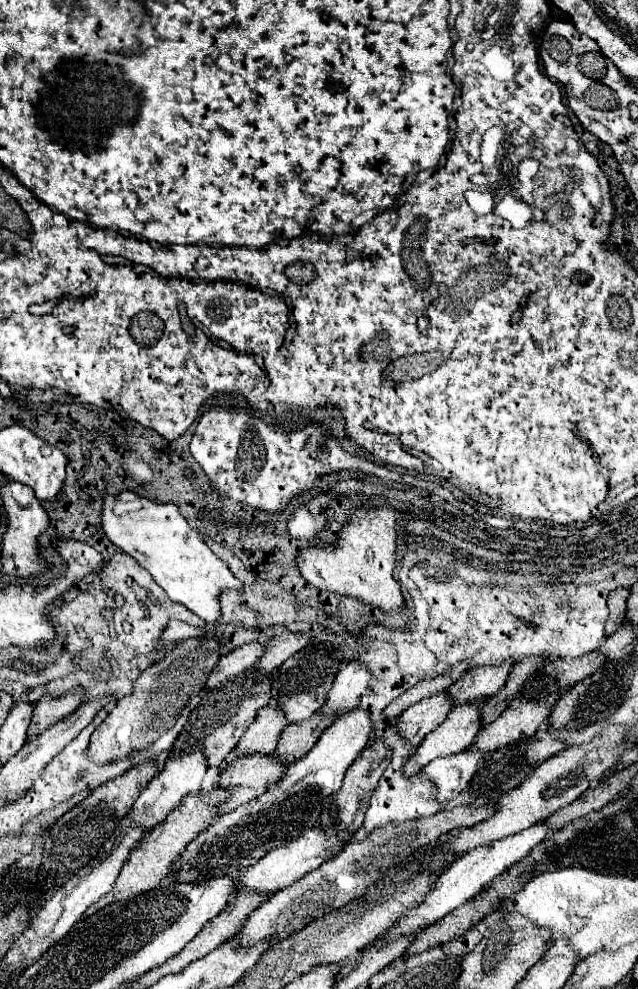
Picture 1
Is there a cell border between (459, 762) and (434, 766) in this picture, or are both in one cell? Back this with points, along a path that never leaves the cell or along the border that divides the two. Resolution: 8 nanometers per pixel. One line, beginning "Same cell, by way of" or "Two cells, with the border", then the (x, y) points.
Same cell, by way of (447, 764)

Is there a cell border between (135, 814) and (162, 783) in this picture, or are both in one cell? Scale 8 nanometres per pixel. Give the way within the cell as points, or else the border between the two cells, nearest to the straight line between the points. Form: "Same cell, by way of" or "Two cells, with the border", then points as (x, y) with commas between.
Same cell, by way of (144, 797)

